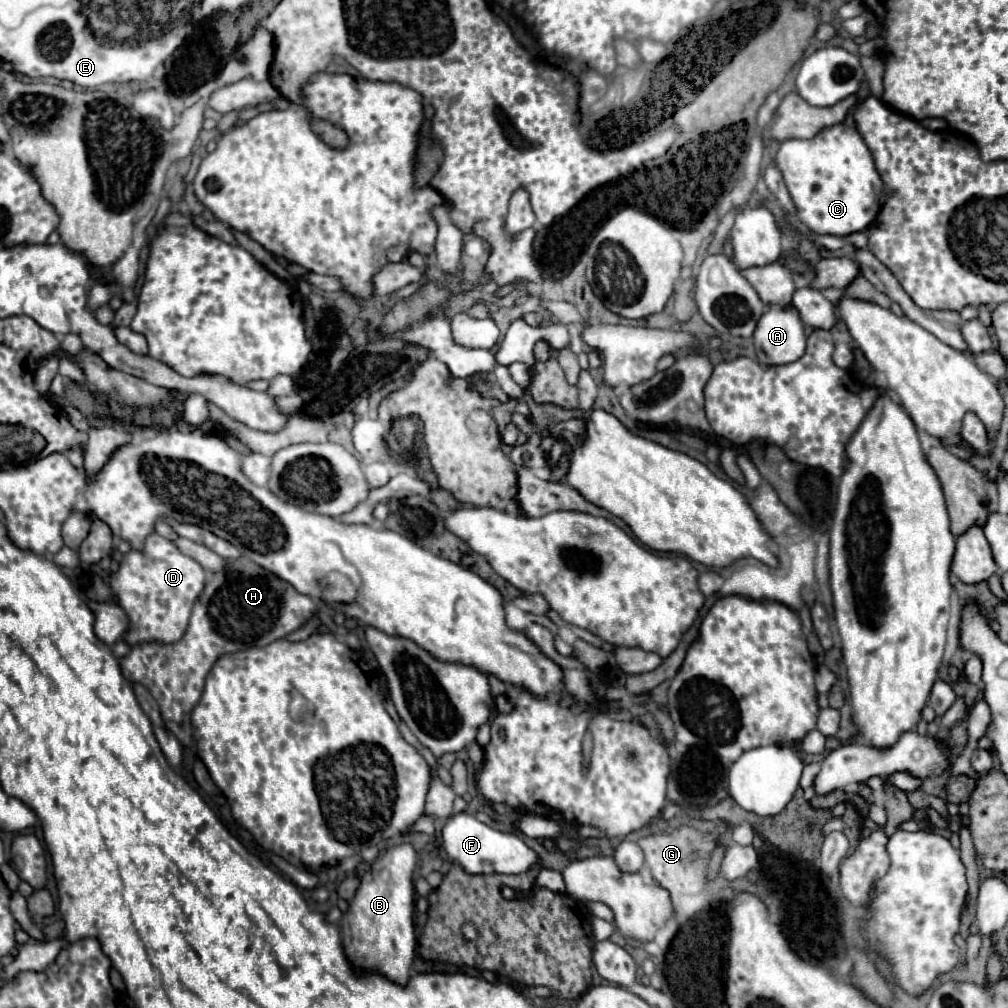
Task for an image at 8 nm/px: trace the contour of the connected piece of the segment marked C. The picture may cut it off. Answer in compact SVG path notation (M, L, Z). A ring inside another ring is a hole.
M845 123L829 127L813 139L785 139L775 159L795 203L797 219L813 233L847 237L865 231L889 197L861 133Z

